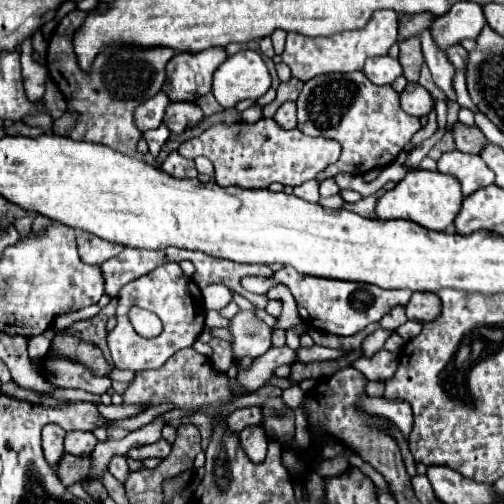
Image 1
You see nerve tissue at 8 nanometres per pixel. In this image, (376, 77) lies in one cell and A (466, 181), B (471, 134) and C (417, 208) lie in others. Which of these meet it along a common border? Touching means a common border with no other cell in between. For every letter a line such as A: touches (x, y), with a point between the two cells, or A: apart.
A: apart
B: apart
C: apart

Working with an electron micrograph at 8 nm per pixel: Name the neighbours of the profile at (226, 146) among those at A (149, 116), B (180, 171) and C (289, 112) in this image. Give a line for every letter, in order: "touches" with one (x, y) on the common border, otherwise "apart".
A: apart
B: touches (184, 157)
C: touches (282, 127)

